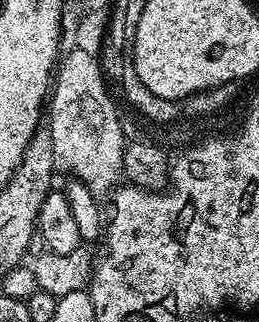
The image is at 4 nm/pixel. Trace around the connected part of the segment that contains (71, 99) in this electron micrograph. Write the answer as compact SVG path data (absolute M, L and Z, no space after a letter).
M80 49L61 60L48 103L48 126L52 133L54 168L84 182L97 197L109 194L122 179L125 140L120 113L105 87L101 62Z

